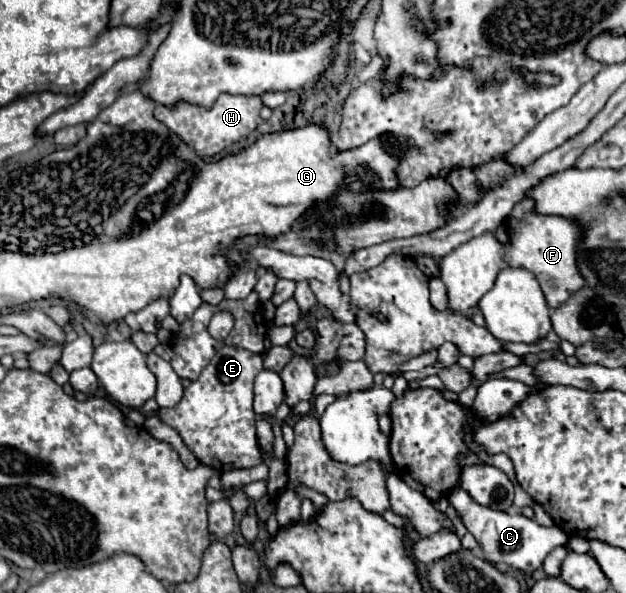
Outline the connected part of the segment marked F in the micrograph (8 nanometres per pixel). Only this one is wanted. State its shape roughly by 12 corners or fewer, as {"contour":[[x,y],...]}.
{"contour":[[533,214],[505,220],[505,264],[537,278],[549,308],[585,286],[575,272],[581,228]]}

